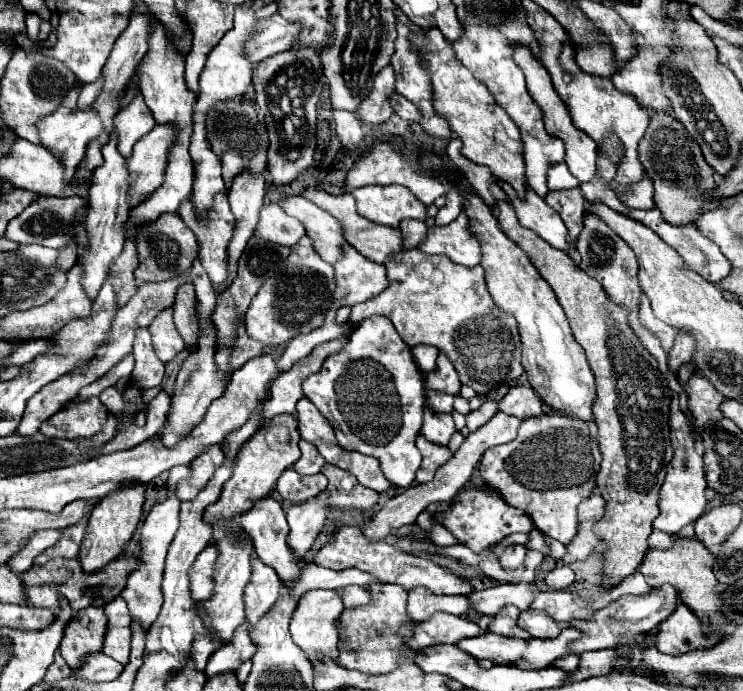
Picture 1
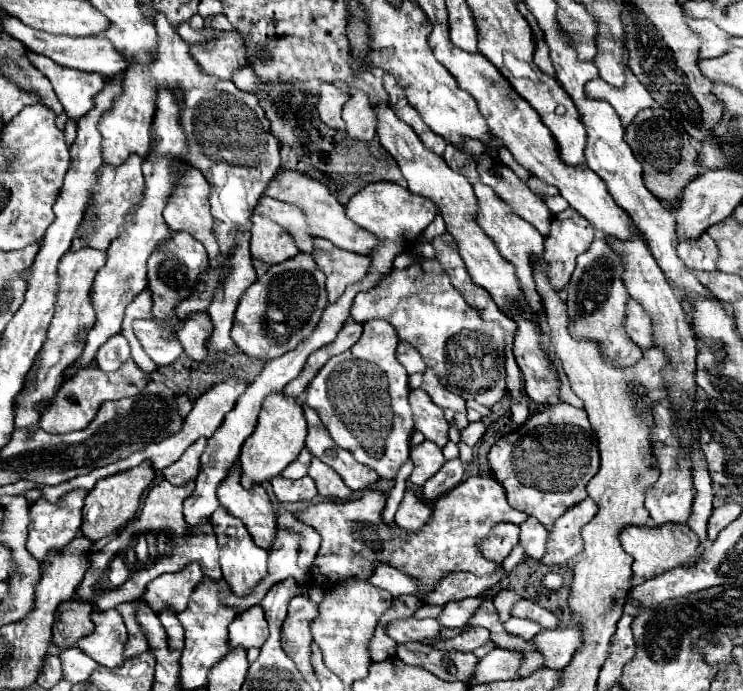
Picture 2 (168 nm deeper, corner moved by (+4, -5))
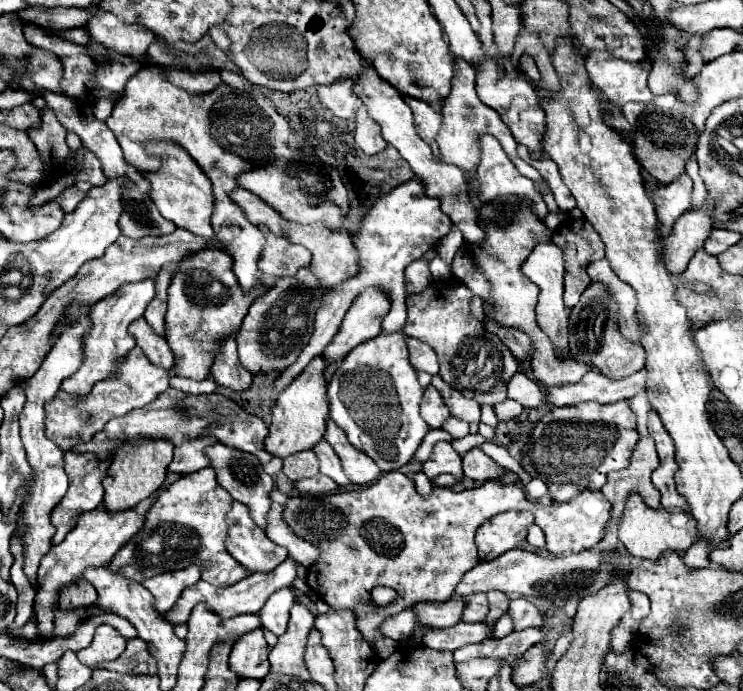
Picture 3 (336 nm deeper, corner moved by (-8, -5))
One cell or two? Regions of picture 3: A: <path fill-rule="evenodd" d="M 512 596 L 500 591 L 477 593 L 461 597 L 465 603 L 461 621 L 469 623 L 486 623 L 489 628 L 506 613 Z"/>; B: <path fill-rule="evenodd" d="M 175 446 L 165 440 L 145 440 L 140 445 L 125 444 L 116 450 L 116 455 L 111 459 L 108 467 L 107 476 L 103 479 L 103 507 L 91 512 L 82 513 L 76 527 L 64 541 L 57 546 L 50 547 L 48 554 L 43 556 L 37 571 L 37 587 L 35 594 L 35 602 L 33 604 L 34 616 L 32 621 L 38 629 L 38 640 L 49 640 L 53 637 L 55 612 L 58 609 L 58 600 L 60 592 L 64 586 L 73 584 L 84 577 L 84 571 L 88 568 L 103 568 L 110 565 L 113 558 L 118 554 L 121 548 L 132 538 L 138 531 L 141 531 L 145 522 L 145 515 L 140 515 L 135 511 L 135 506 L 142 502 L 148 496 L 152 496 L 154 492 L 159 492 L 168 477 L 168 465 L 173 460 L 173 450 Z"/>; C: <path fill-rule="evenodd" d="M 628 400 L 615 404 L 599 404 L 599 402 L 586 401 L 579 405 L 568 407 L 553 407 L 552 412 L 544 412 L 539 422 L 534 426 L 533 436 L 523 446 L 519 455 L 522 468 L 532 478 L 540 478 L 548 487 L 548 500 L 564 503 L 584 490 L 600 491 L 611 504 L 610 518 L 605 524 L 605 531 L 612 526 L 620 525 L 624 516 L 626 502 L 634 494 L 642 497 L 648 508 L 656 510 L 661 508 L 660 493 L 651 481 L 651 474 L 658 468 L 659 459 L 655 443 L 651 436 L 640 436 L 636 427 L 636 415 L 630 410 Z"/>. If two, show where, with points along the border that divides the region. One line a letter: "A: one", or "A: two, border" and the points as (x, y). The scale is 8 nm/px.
A: two, border (487, 593), (488, 610), (484, 618), (485, 622)
B: two, border (103, 506), (109, 512), (134, 509)
C: two, border (639, 435), (628, 457), (627, 466), (610, 472), (606, 476), (600, 490)

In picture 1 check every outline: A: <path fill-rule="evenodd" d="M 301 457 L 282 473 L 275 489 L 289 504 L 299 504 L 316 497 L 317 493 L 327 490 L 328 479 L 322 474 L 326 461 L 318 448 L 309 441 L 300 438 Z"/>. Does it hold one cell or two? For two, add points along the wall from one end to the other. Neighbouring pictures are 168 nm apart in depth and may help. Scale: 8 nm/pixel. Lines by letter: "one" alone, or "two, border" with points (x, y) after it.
A: two, border (293, 467), (300, 475), (320, 472)

